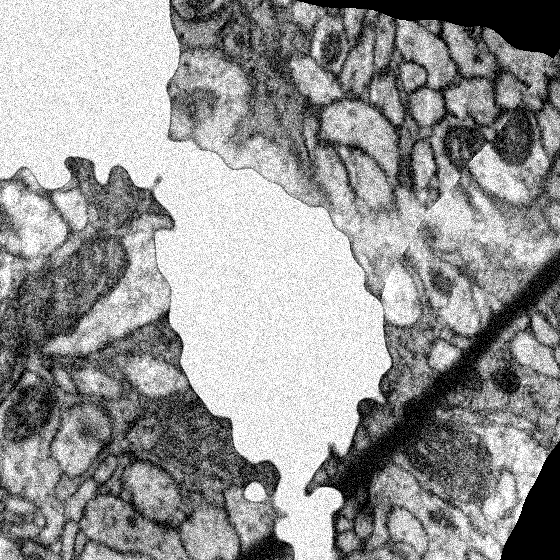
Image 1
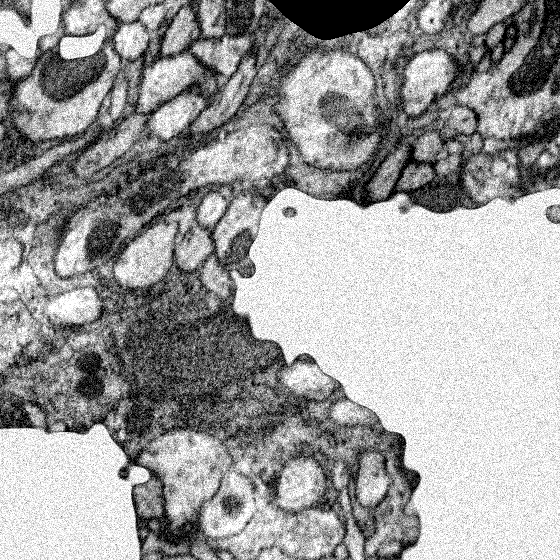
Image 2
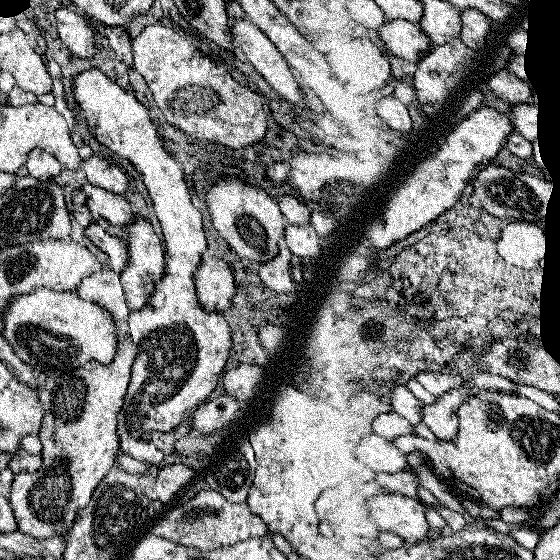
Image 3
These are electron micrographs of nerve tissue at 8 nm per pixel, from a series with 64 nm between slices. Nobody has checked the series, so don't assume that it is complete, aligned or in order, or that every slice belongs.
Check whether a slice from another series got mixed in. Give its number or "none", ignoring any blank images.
none

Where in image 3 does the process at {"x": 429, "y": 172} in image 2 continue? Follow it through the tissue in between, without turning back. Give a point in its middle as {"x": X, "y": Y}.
{"x": 116, "y": 208}

